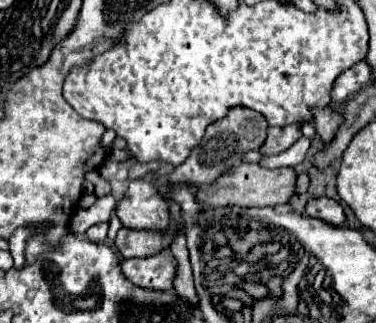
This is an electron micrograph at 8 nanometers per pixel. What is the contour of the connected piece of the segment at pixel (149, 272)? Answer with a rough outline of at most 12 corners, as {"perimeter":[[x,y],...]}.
{"perimeter":[[171,251],[123,259],[123,273],[143,289],[169,291],[177,263]]}

